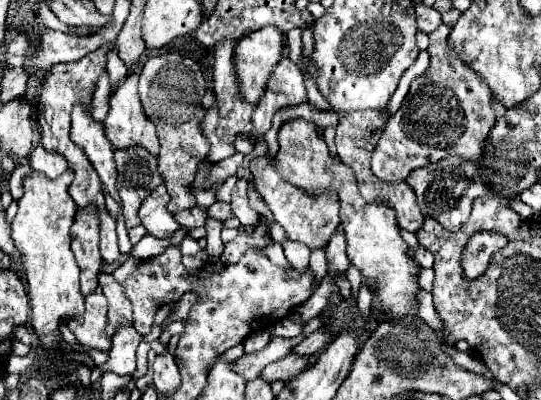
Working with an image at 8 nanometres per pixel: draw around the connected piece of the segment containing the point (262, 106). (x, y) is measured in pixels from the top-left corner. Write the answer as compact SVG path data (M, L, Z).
M290 58L280 60L274 68L274 74L266 86L264 96L260 98L252 114L254 132L264 134L270 128L270 122L278 110L304 102L308 102L308 94L302 70Z

